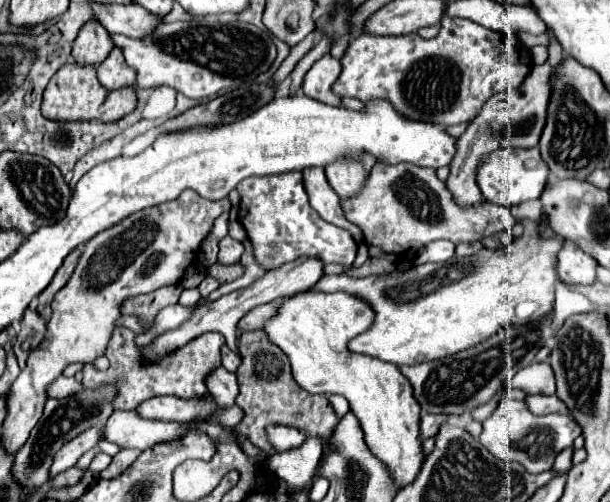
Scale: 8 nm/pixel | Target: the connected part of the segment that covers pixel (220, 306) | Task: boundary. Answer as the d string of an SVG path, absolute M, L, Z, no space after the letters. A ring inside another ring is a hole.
M295 259L295 263L285 263L283 267L265 271L263 277L259 277L255 283L251 283L245 289L233 291L229 295L223 295L217 301L205 303L203 307L195 309L193 315L187 321L183 321L179 327L169 329L169 331L157 335L149 345L143 345L143 363L159 363L159 359L163 359L163 355L169 355L171 351L177 351L179 347L187 345L191 339L195 339L203 333L209 333L209 331L221 333L227 339L227 345L231 347L231 350L241 357L237 343L235 343L237 341L237 321L245 313L249 313L253 307L259 307L263 303L271 303L279 297L289 297L289 295L295 295L295 293L301 293L301 291L309 291L323 277L323 267L325 265L321 265L319 259Z

